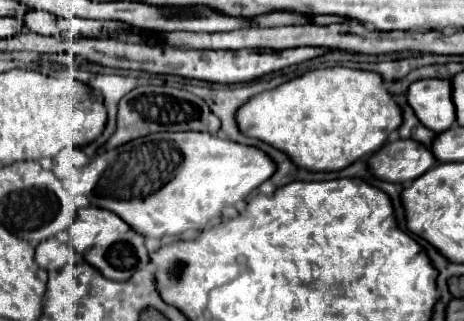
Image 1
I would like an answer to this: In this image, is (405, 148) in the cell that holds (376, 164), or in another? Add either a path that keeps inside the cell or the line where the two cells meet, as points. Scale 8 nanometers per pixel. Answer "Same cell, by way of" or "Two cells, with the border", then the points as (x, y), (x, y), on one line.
Same cell, by way of (388, 150)

